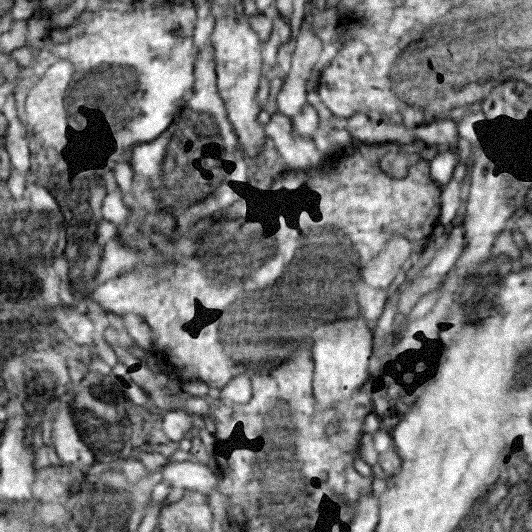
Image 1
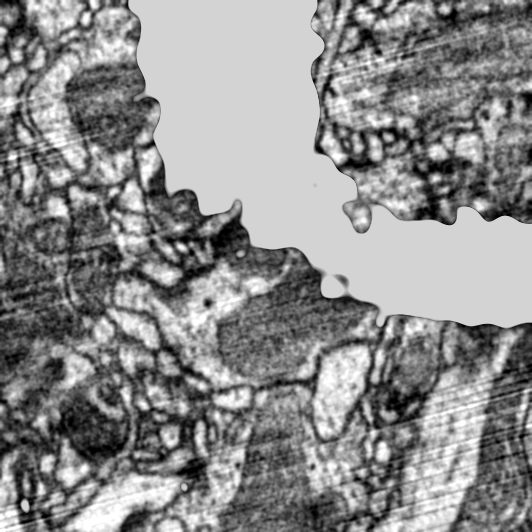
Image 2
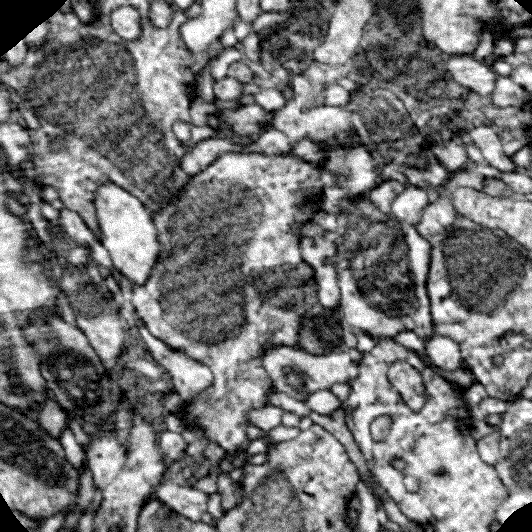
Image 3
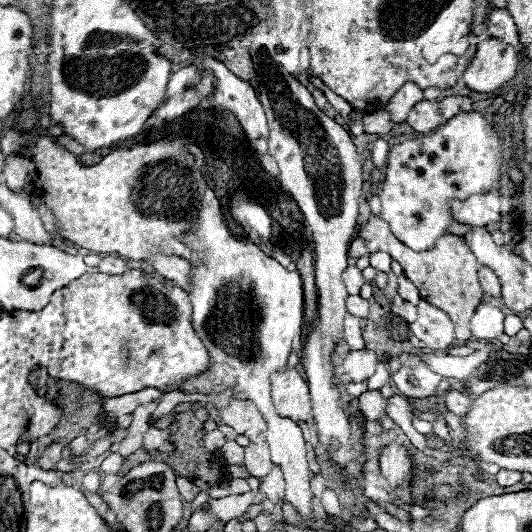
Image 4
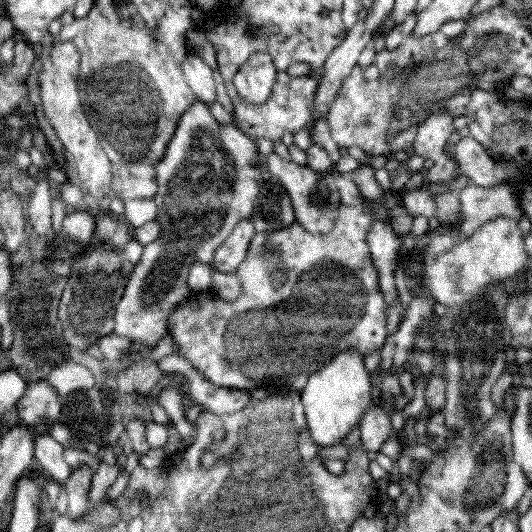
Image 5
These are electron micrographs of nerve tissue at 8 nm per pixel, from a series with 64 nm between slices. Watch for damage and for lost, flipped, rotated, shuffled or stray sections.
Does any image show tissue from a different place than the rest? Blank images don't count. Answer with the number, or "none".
4

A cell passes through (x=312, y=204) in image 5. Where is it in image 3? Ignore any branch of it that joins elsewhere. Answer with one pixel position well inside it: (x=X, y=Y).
(x=296, y=373)

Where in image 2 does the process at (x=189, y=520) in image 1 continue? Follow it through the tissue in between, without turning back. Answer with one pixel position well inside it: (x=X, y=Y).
(x=269, y=498)

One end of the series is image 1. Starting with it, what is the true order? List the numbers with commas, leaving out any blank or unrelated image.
1, 2, 3, 5

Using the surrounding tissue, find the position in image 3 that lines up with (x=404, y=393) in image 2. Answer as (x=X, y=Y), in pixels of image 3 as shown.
(x=80, y=278)

